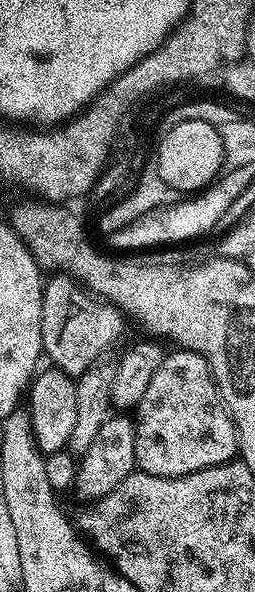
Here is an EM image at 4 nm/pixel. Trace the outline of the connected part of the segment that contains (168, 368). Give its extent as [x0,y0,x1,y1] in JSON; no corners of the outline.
[133,350,238,478]

